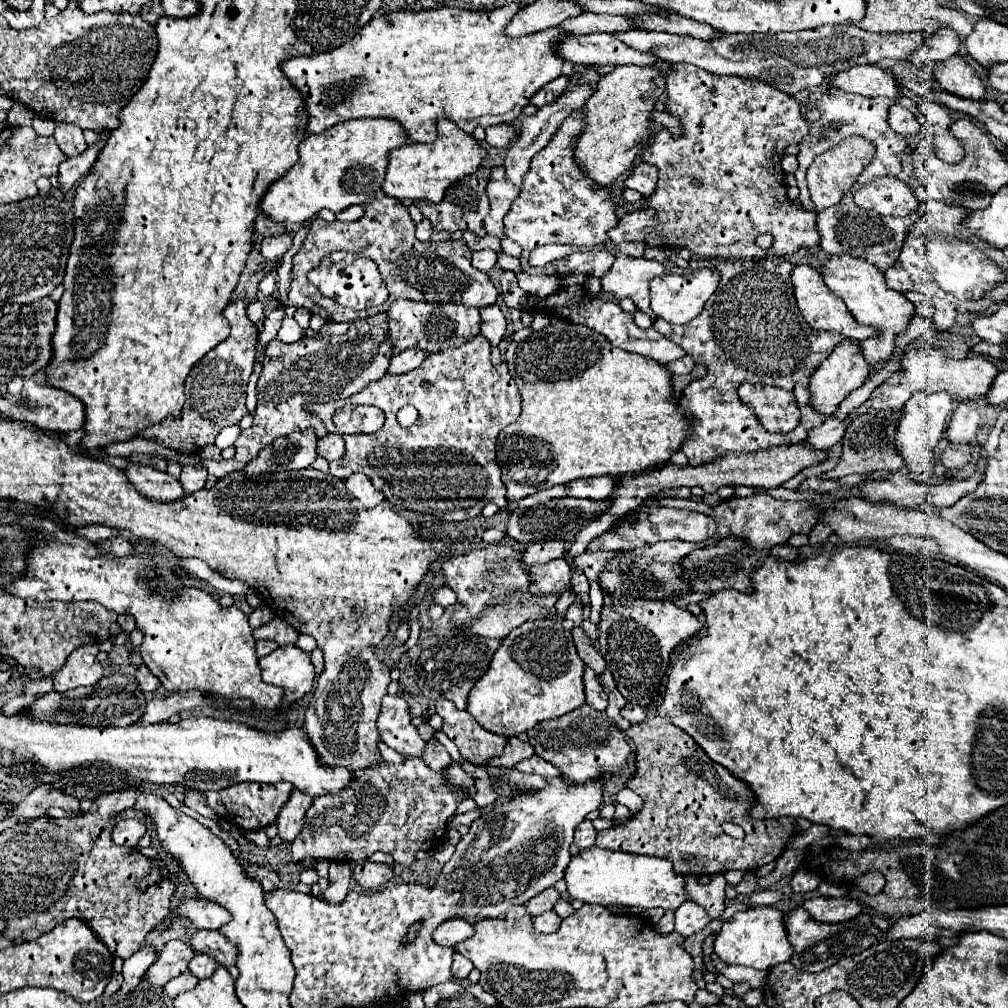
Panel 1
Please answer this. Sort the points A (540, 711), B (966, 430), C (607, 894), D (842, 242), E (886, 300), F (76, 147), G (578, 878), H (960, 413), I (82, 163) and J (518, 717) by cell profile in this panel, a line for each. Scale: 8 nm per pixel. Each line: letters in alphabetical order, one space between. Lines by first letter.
A J
B H
C G
D
E
F
I

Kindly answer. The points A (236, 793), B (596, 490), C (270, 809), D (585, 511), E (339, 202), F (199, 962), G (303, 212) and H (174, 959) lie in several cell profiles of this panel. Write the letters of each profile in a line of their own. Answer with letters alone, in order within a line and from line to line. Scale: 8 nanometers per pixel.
A C
B
D
E G
F
H

